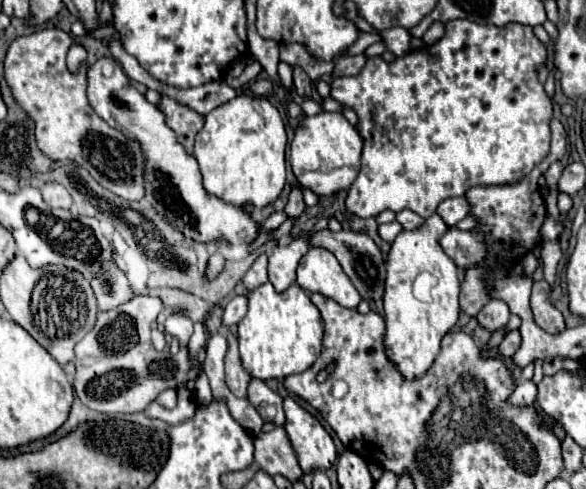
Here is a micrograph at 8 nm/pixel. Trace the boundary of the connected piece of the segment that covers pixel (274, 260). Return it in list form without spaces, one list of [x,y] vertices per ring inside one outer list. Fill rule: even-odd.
[[[303,235],[293,239],[285,247],[275,247],[269,255],[269,281],[277,291],[285,291],[289,285],[295,283],[295,269],[299,259],[307,253],[309,239],[312,235]]]

